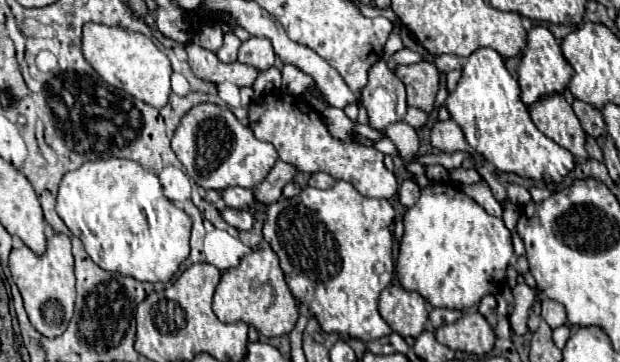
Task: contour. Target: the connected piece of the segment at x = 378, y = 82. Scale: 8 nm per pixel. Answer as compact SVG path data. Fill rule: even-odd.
M384 61L370 67L368 83L362 89L362 105L368 111L368 125L376 131L402 121L406 113L406 91L402 81L388 69ZM398 91L398 97L392 93Z

